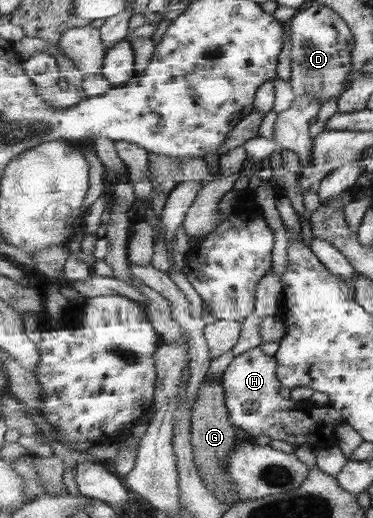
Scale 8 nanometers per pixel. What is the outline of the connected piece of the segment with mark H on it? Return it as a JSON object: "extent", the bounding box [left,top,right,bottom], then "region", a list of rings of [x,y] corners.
{"extent":[222,347,346,451],"region":[[[259,347],[236,356],[231,361],[222,376],[222,384],[234,426],[244,430],[249,438],[265,434],[271,440],[284,440],[295,447],[314,446],[320,451],[336,445],[336,430],[346,422],[343,412],[336,410],[332,404],[317,407],[308,400],[308,403],[299,405],[291,398],[284,398],[280,394],[282,384],[277,376],[277,366],[275,357],[266,354]]]}

